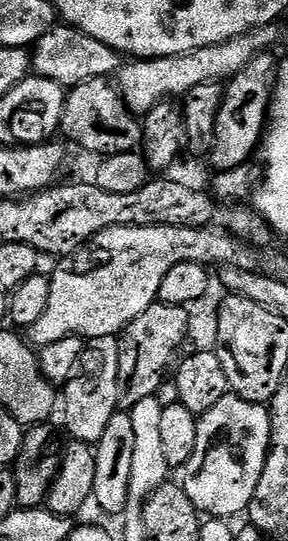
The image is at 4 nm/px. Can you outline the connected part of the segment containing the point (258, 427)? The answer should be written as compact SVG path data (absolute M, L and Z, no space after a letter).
M228 394L221 398L221 402L217 402L217 406L202 413L198 421L197 446L193 446L189 462L181 469L185 494L189 494L189 502L193 502L200 514L211 518L242 517L251 505L257 482L261 482L261 470L265 470L267 451L271 448L271 413L264 405L245 402L240 396Z

